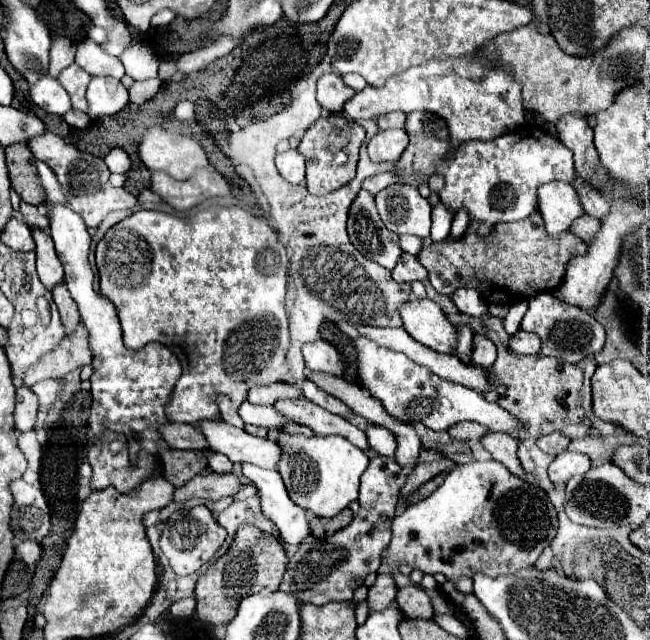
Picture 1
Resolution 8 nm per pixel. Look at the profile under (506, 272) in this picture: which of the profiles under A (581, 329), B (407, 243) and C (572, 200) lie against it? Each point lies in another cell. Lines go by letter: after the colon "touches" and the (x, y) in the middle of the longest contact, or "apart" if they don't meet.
A: touches (539, 293)
B: touches (412, 254)
C: touches (546, 228)

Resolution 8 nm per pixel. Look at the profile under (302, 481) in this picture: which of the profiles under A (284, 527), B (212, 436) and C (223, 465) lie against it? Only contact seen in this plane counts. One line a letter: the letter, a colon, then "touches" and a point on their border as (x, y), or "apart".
A: touches (288, 492)
B: touches (282, 452)
C: apart

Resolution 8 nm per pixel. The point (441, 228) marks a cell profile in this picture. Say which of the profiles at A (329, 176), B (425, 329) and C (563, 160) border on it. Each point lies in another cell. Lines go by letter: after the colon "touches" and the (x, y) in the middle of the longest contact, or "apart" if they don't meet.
A: apart
B: apart
C: touches (446, 205)

